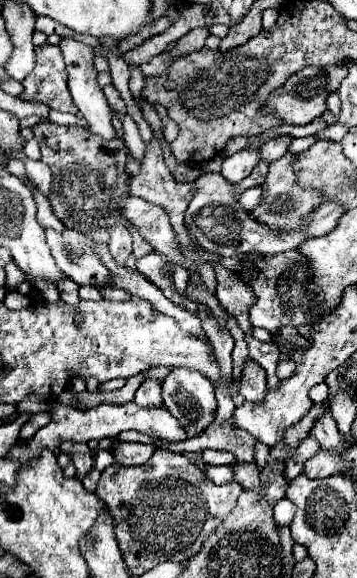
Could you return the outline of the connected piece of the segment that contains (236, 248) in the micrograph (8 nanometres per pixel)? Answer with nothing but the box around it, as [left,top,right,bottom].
[186,162,306,256]

